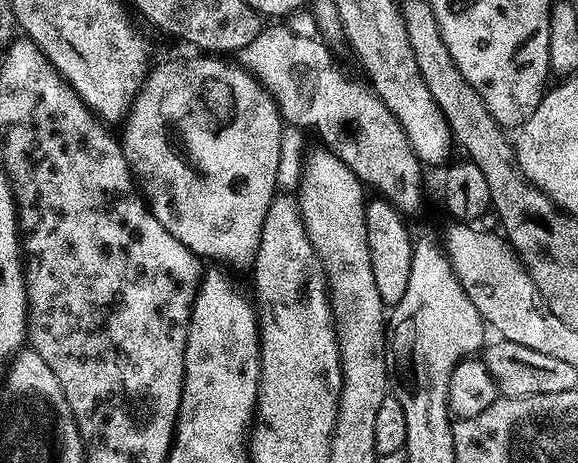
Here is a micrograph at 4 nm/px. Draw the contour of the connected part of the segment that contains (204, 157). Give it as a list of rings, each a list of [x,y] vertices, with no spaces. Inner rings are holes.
[[[198,57],[202,59],[170,59],[167,63],[162,63],[158,68],[155,66],[153,70],[147,74],[145,82],[142,83],[141,89],[138,90],[138,96],[134,98],[134,104],[130,107],[128,116],[124,121],[126,129],[123,135],[120,135],[120,146],[122,148],[122,156],[126,158],[126,163],[130,166],[130,174],[140,184],[141,194],[144,196],[145,202],[148,204],[151,213],[156,217],[156,221],[160,221],[160,225],[164,225],[164,229],[168,229],[168,233],[172,233],[172,237],[176,237],[176,241],[180,241],[188,248],[188,250],[194,252],[199,257],[205,257],[208,255],[214,257],[216,261],[222,261],[218,259],[246,259],[246,261],[253,260],[254,252],[258,249],[258,242],[260,241],[260,233],[262,232],[262,225],[264,223],[264,217],[266,216],[266,208],[269,207],[271,199],[276,194],[276,188],[278,187],[278,166],[282,163],[282,145],[284,142],[284,136],[282,136],[282,127],[284,128],[284,120],[278,110],[278,105],[270,95],[269,91],[262,86],[261,79],[257,75],[251,73],[242,65],[241,62],[235,61],[235,63],[229,63],[229,58],[226,57]]]

